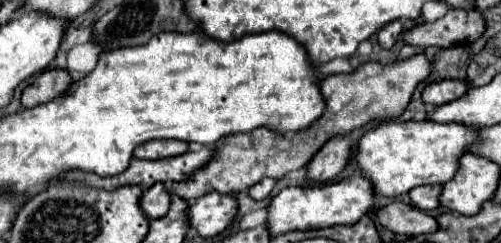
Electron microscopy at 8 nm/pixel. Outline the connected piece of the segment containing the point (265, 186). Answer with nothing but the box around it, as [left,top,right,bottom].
[249,179,275,199]

